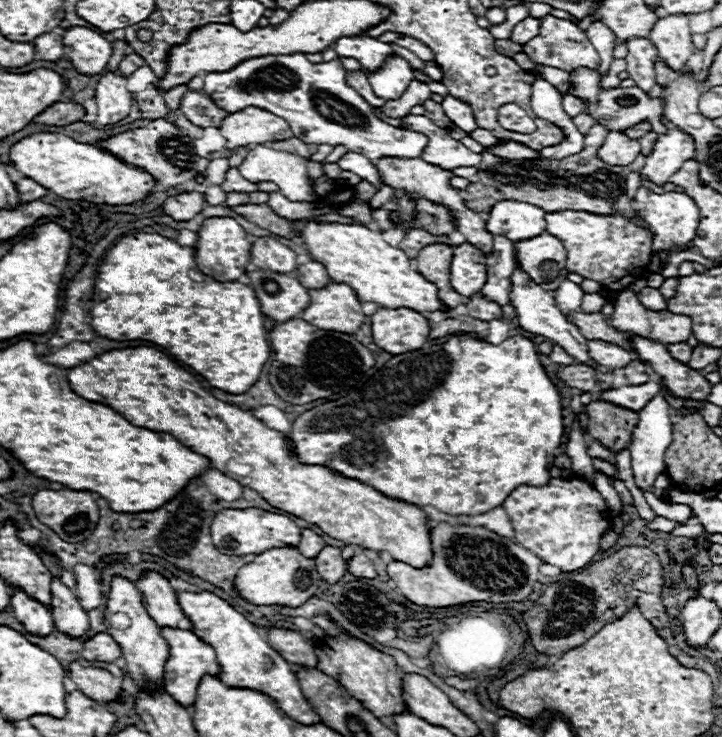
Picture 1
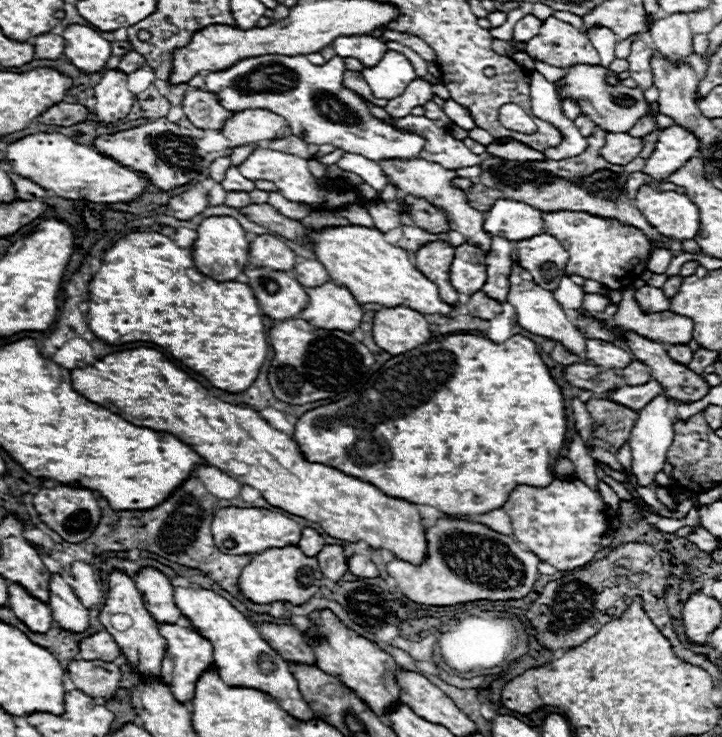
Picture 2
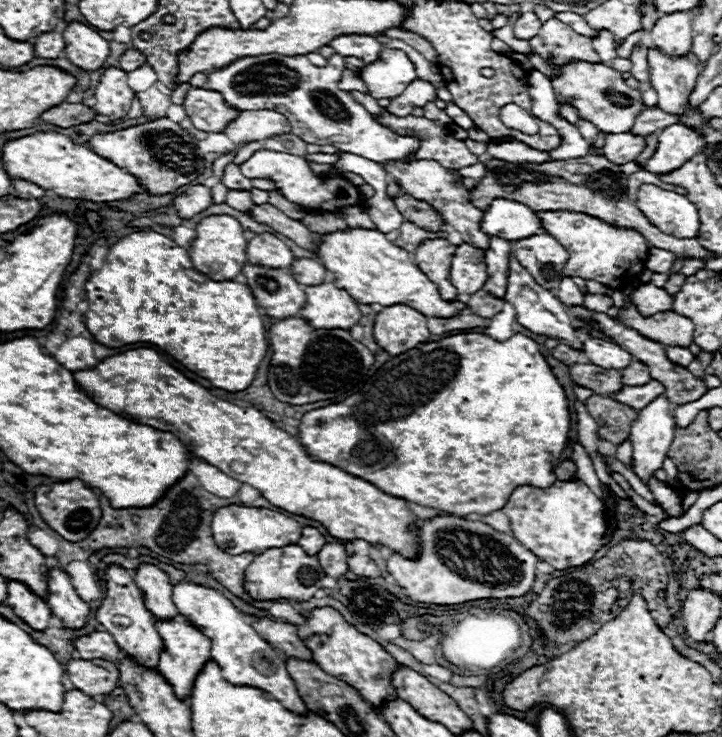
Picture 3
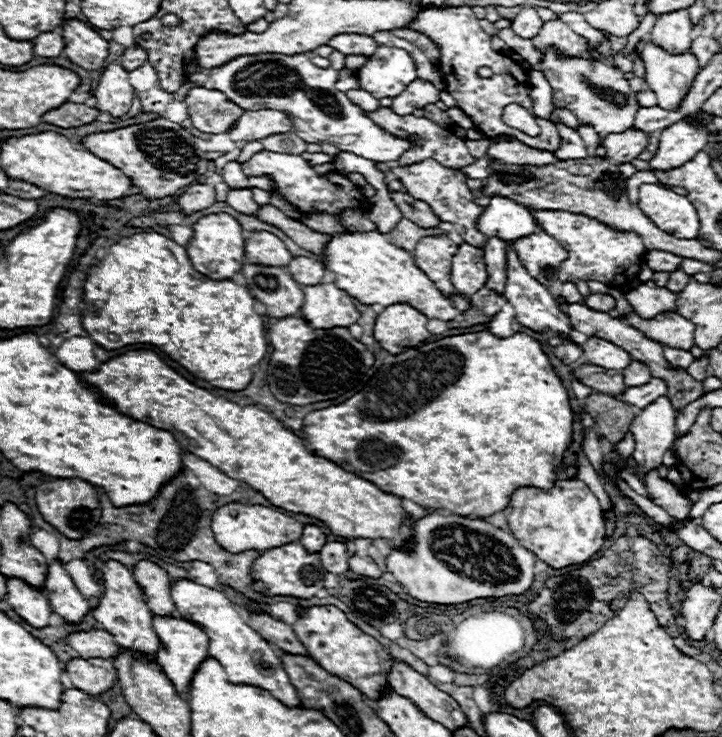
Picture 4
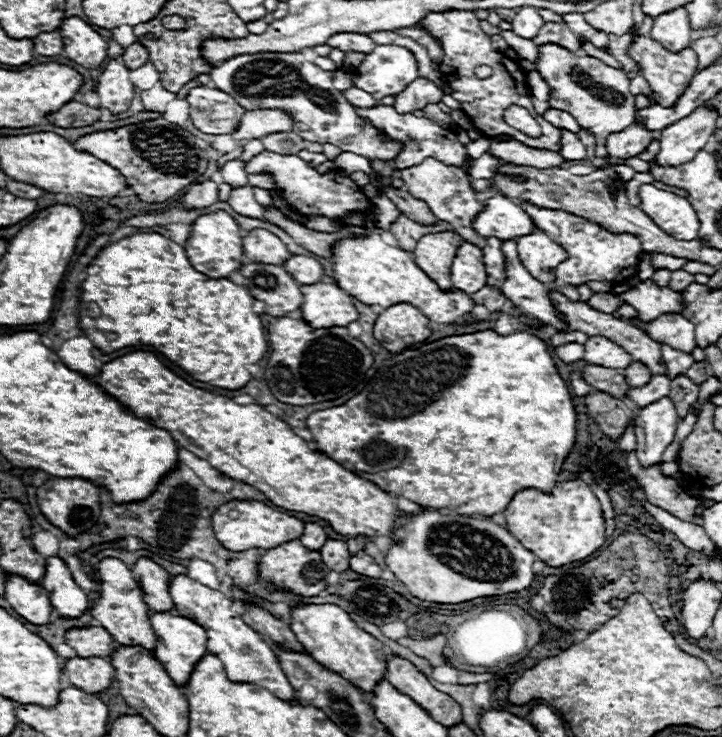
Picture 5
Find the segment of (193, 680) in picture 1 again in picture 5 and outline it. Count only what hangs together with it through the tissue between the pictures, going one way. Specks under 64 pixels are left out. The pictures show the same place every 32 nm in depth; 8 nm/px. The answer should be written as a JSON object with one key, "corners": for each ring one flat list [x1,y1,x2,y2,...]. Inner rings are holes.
{"corners":[[150,612,150,626,156,634,156,656,162,660,162,666,168,670,170,678,178,684,184,686,186,678,190,676,192,668,196,666,196,662,206,654,206,632,202,630,202,626,192,620,192,618,184,618,172,612]]}

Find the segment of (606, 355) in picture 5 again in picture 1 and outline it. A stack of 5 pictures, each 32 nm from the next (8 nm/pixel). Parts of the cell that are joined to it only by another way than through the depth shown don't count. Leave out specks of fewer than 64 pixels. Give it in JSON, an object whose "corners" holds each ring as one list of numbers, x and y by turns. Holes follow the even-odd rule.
{"corners":[[588,340,588,354,604,368,624,368,636,358,632,352,604,340]]}

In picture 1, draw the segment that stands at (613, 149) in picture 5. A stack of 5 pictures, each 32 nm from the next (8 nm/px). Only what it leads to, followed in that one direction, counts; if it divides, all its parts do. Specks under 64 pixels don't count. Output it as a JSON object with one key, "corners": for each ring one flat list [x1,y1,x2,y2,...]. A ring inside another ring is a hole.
{"corners":[[608,132,602,148,598,150,598,158,606,164,626,166,640,154,640,142,628,138,622,132]]}

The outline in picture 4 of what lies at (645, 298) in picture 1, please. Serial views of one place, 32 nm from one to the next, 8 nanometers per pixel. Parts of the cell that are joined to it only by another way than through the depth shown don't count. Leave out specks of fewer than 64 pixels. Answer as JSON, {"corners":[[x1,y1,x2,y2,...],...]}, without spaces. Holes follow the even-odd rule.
{"corners":[[652,280,638,284,634,290,626,292,624,298,634,306,640,318,654,318,662,312,676,312,678,294,670,292,668,288,656,286]]}

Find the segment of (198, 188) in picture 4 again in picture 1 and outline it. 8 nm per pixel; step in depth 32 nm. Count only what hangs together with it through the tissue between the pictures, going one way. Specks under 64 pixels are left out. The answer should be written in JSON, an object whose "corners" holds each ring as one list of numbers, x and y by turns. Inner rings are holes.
{"corners":[[192,190,192,192,184,192,178,196,170,196,164,202,164,214,172,216,178,222,186,222,190,218,194,218,198,212,202,212,206,206,206,198,204,192]]}

